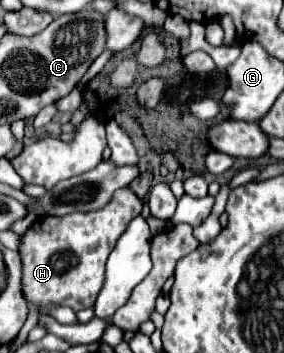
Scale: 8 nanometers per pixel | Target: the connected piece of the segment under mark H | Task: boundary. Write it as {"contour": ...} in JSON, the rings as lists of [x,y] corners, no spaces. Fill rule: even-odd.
{"contour":[[[116,190],[112,202],[102,210],[88,214],[68,214],[68,216],[42,216],[20,236],[20,256],[22,256],[22,294],[26,302],[36,304],[38,310],[48,310],[48,306],[70,306],[74,312],[94,306],[96,296],[104,282],[104,266],[110,250],[116,246],[118,238],[124,234],[128,222],[142,210],[142,200],[130,190]]]}

